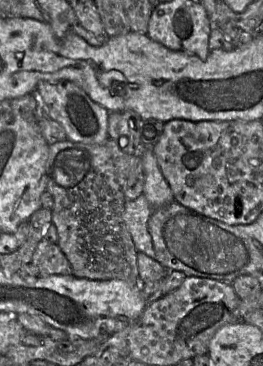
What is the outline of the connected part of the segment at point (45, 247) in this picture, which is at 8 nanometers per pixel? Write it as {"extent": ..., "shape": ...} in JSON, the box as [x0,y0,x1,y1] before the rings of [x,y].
{"extent":[31,240,72,277],"shape":[[[42,240],[37,245],[31,263],[39,271],[39,277],[72,275],[71,265],[57,244]]]}

